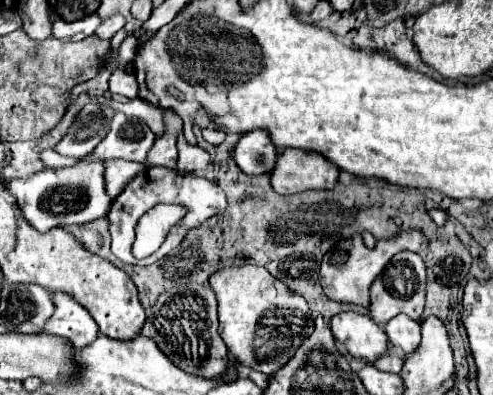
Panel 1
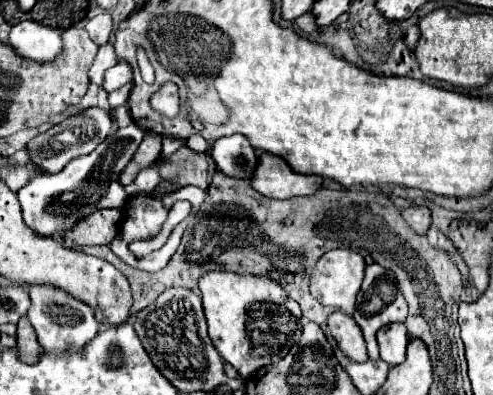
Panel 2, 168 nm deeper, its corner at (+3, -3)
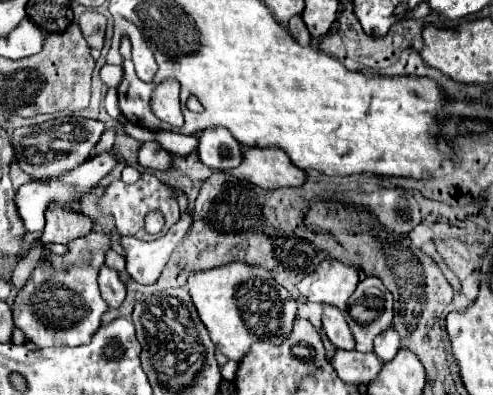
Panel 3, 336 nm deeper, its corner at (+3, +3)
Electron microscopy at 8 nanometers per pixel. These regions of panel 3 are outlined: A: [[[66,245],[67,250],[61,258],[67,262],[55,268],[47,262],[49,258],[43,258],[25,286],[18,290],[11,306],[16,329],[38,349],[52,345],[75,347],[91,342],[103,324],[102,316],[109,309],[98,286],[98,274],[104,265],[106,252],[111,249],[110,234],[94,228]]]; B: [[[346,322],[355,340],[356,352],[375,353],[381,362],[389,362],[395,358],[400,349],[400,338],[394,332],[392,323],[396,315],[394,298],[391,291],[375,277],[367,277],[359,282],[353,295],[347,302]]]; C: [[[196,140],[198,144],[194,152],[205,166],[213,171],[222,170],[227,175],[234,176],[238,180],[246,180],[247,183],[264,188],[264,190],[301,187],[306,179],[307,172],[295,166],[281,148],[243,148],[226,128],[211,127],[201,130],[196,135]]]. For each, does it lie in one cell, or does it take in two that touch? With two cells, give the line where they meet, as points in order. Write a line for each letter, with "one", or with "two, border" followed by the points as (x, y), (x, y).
A: one
B: two, border (391, 327), (382, 331), (374, 339), (373, 351)
C: two, border (244, 148), (242, 159), (238, 164), (225, 171)

